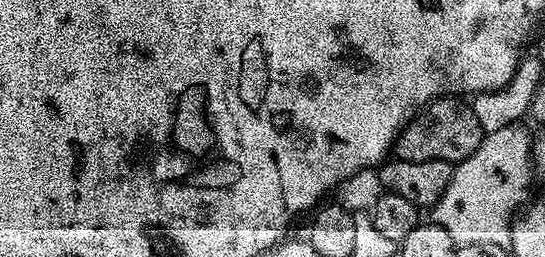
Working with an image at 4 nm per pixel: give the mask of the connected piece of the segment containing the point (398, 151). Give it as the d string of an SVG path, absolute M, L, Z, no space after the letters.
M440 96L434 102L428 102L404 126L403 131L395 138L393 154L400 162L441 160L458 164L473 155L473 152L477 152L484 135L485 131L471 104L455 96Z

